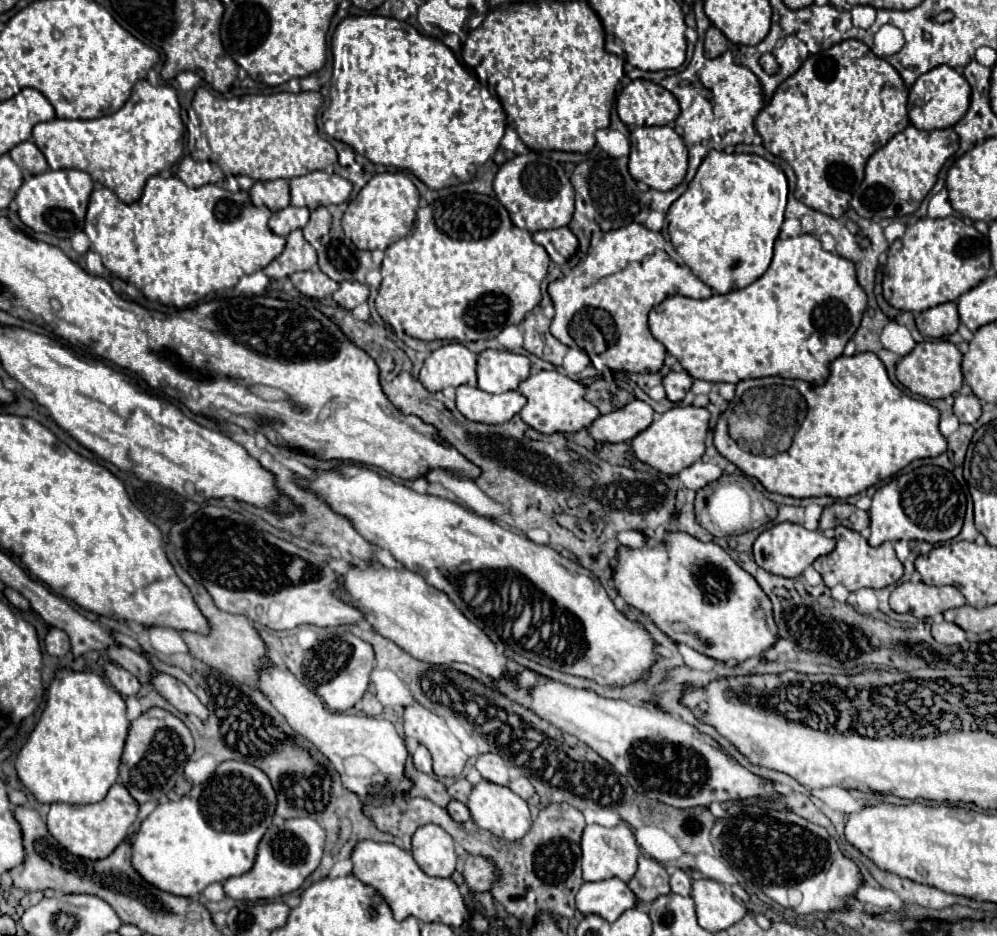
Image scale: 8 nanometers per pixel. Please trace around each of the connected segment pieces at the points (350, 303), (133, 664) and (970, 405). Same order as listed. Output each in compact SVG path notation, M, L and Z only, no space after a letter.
M345 280L339 284L339 290L333 294L333 300L345 308L345 310L351 310L355 308L357 304L361 302L367 302L367 296L369 296L369 288L361 282L351 282L351 280Z
M117 646L117 648L109 648L109 652L105 652L105 656L111 660L111 662L115 662L115 664L119 664L119 666L123 666L125 670L129 670L131 674L135 674L139 680L141 680L141 684L147 684L149 680L149 674L151 674L151 666L149 666L149 662L143 658L143 656L139 656L137 652L133 652L133 650L129 650L129 648L125 648L125 646Z
M957 394L955 396L955 404L953 404L953 414L963 424L977 422L977 418L981 416L981 402L979 402L979 398L973 396L973 394L967 394L967 396Z

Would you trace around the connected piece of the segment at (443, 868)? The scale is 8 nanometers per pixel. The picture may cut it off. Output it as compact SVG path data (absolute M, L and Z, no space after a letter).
M435 824L421 826L413 834L413 858L427 876L449 878L457 866L453 838Z

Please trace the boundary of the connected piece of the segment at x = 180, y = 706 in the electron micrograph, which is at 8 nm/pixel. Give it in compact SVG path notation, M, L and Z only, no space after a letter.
M153 672L153 684L151 684L161 698L165 698L169 704L173 704L179 712L195 714L199 720L207 720L207 708L199 702L199 698L177 678L167 674Z

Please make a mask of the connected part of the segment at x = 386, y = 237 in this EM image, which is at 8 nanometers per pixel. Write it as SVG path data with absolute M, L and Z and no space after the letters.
M385 172L375 174L363 190L353 198L343 214L343 230L349 232L349 238L359 250L385 250L393 242L407 236L413 228L415 212L419 208L419 190L403 172Z

